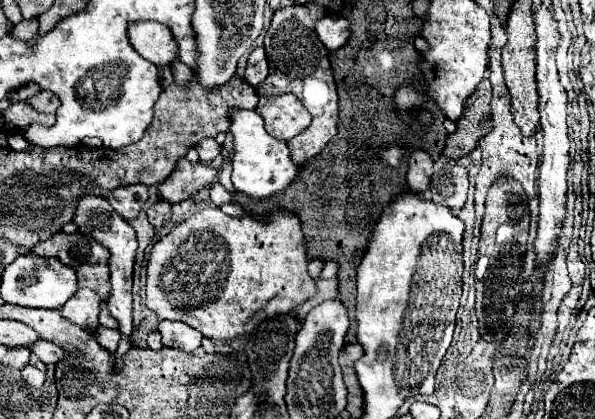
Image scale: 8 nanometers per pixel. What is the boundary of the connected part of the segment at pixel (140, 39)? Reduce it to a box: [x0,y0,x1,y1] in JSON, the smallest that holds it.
[129,21,177,65]

